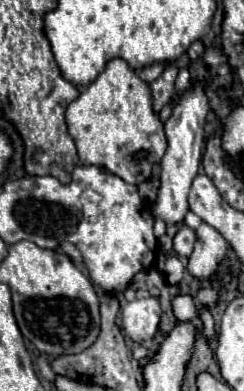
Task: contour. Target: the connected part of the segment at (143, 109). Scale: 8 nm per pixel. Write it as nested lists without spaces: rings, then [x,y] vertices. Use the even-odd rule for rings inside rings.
[[[123,59],[109,61],[105,71],[67,105],[65,117],[67,125],[71,123],[71,137],[77,145],[81,163],[103,165],[107,171],[133,185],[151,179],[153,163],[159,163],[167,149],[163,123],[153,109],[151,89]],[[137,151],[149,151],[149,157],[135,161],[133,153]]]

